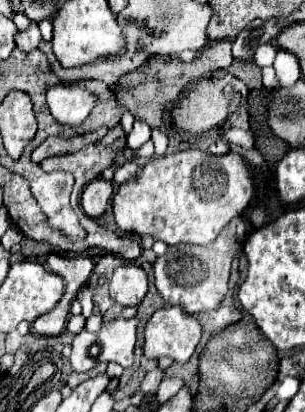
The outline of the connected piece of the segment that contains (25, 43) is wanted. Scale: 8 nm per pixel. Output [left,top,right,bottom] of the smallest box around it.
[17,24,41,52]

